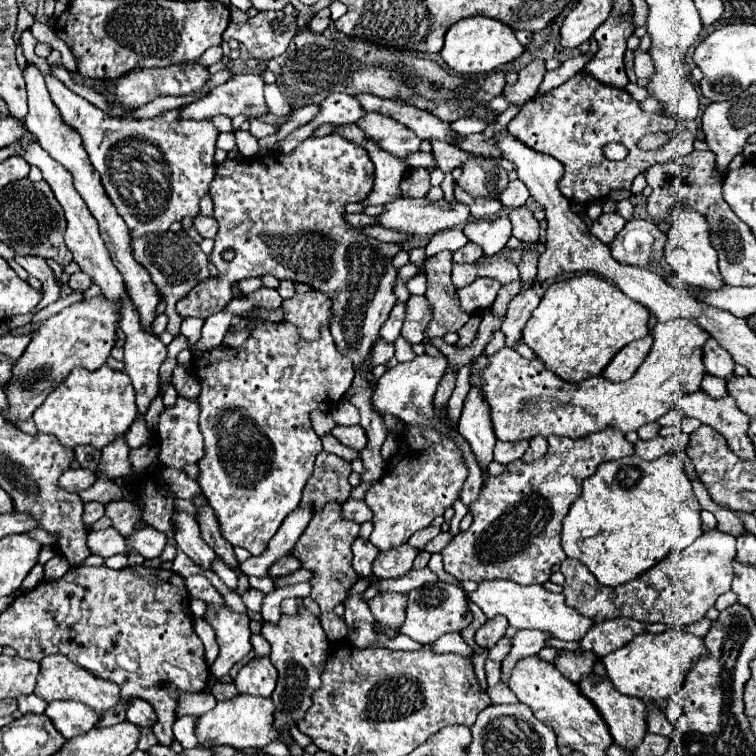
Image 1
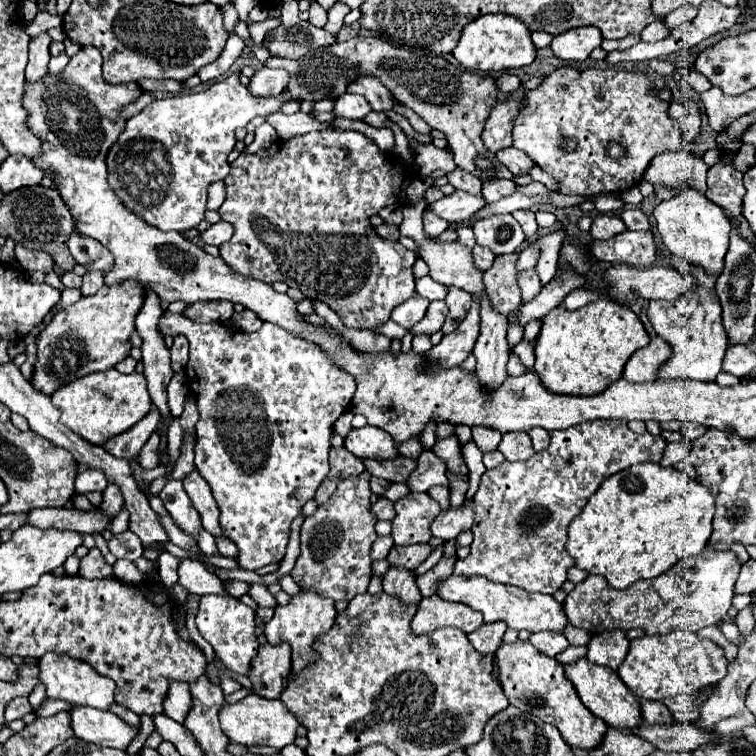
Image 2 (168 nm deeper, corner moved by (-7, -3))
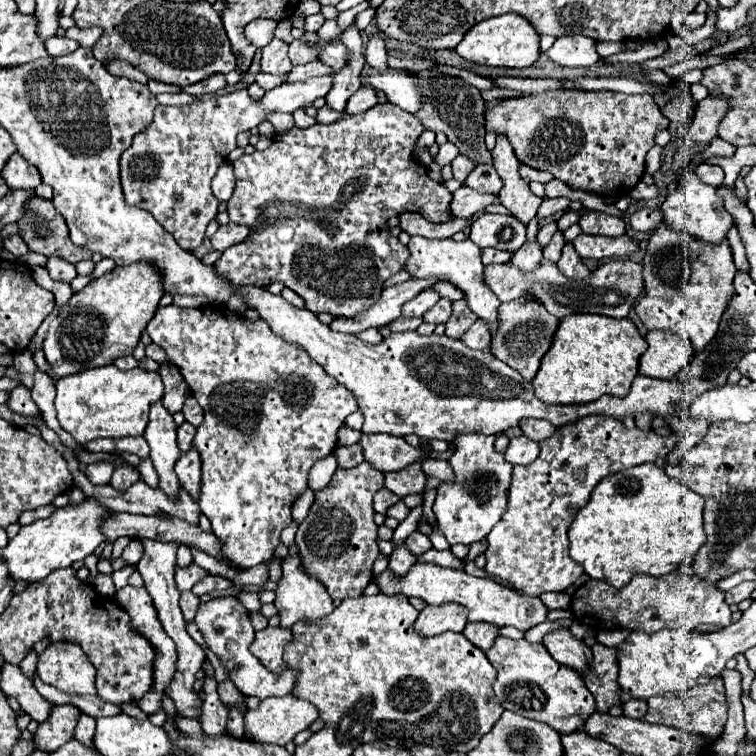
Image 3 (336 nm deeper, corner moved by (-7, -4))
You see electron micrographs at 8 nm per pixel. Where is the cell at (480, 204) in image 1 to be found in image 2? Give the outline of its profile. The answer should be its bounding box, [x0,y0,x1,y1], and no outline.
[446,169,482,195]

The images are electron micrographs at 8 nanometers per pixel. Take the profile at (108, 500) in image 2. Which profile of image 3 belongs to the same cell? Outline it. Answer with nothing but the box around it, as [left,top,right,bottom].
[110,466,140,492]

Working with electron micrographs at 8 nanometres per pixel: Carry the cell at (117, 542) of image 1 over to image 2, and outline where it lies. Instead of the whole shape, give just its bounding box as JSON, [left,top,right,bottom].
[108,531,142,561]

